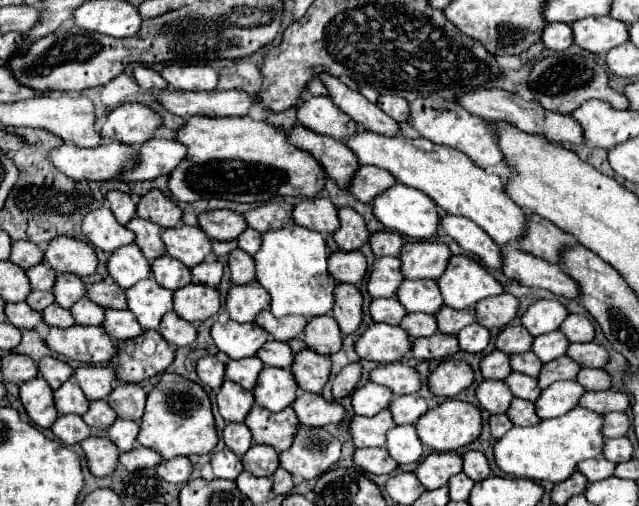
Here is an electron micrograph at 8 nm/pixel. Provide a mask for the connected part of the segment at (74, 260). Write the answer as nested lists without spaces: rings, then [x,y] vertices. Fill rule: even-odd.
[[[56,237],[50,241],[44,263],[48,263],[58,273],[74,273],[78,277],[92,275],[98,267],[98,257],[94,247],[86,241],[74,237]]]

